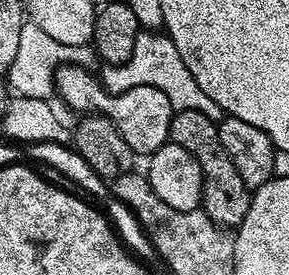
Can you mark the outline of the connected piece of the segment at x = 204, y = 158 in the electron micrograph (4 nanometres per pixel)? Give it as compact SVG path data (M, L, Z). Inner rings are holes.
M179 110L171 119L169 139L172 144L183 147L199 163L199 171L203 175L203 191L200 208L213 222L222 227L236 227L243 223L247 215L251 190L243 183L239 171L235 171L235 163L227 155L223 143L219 143L218 122L211 120L202 111Z

